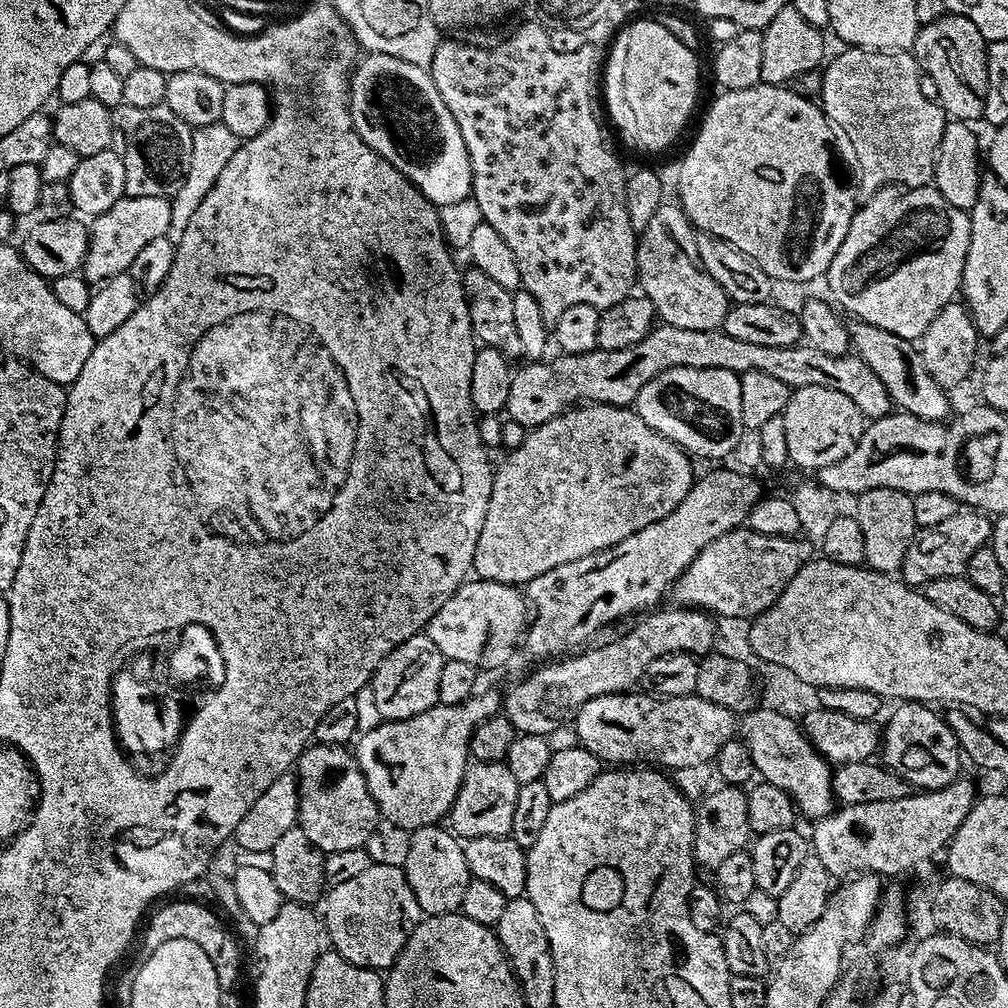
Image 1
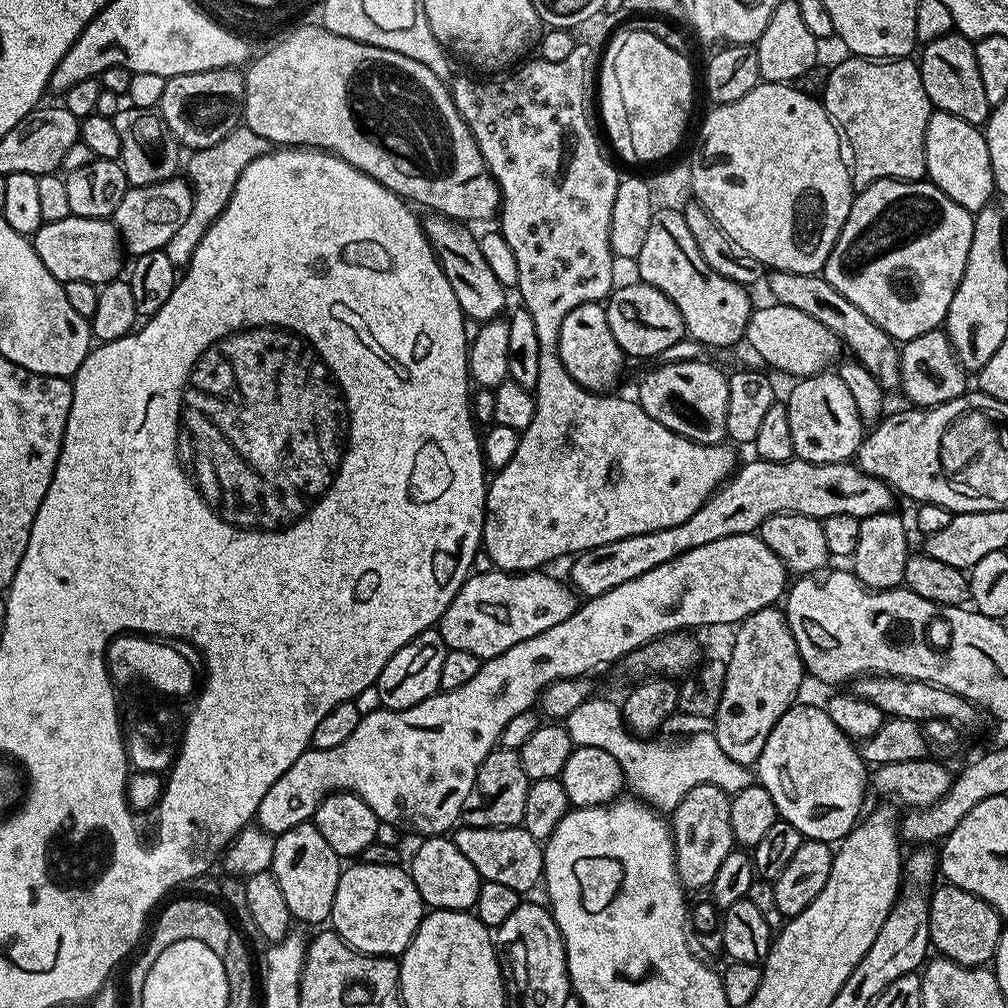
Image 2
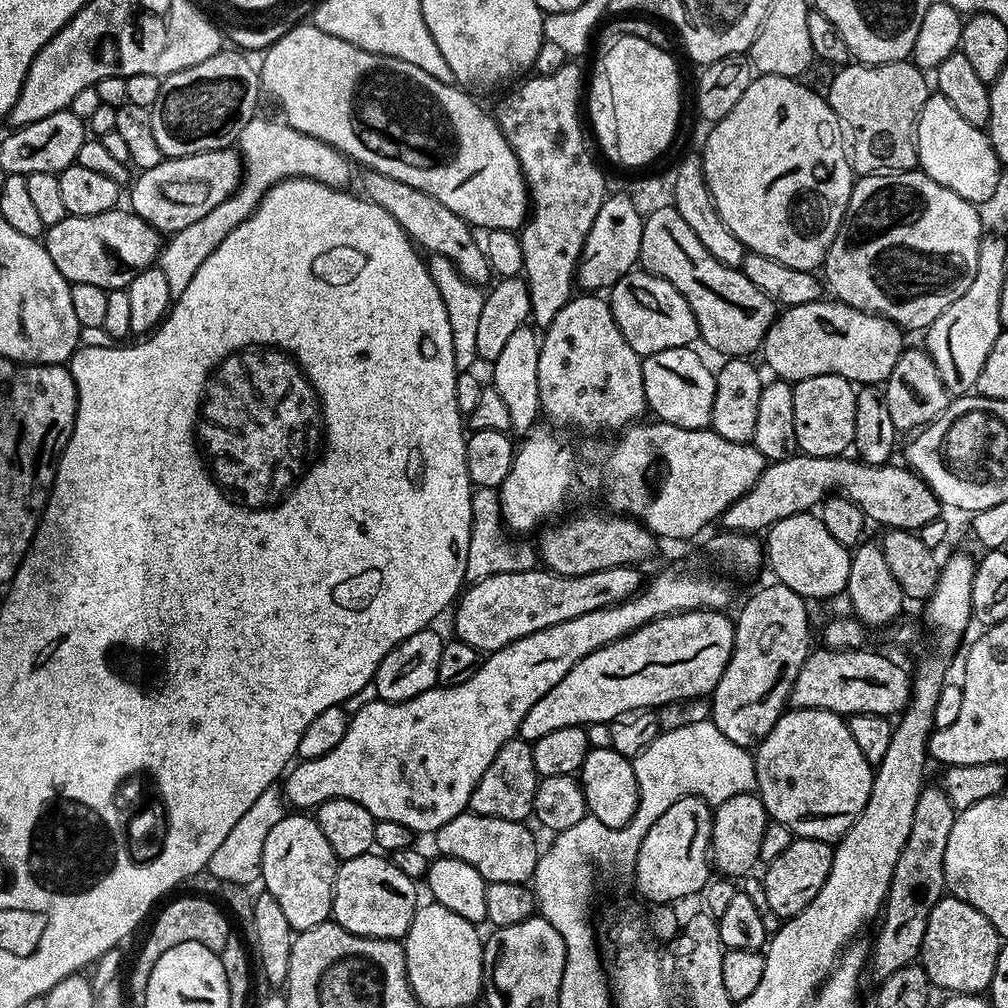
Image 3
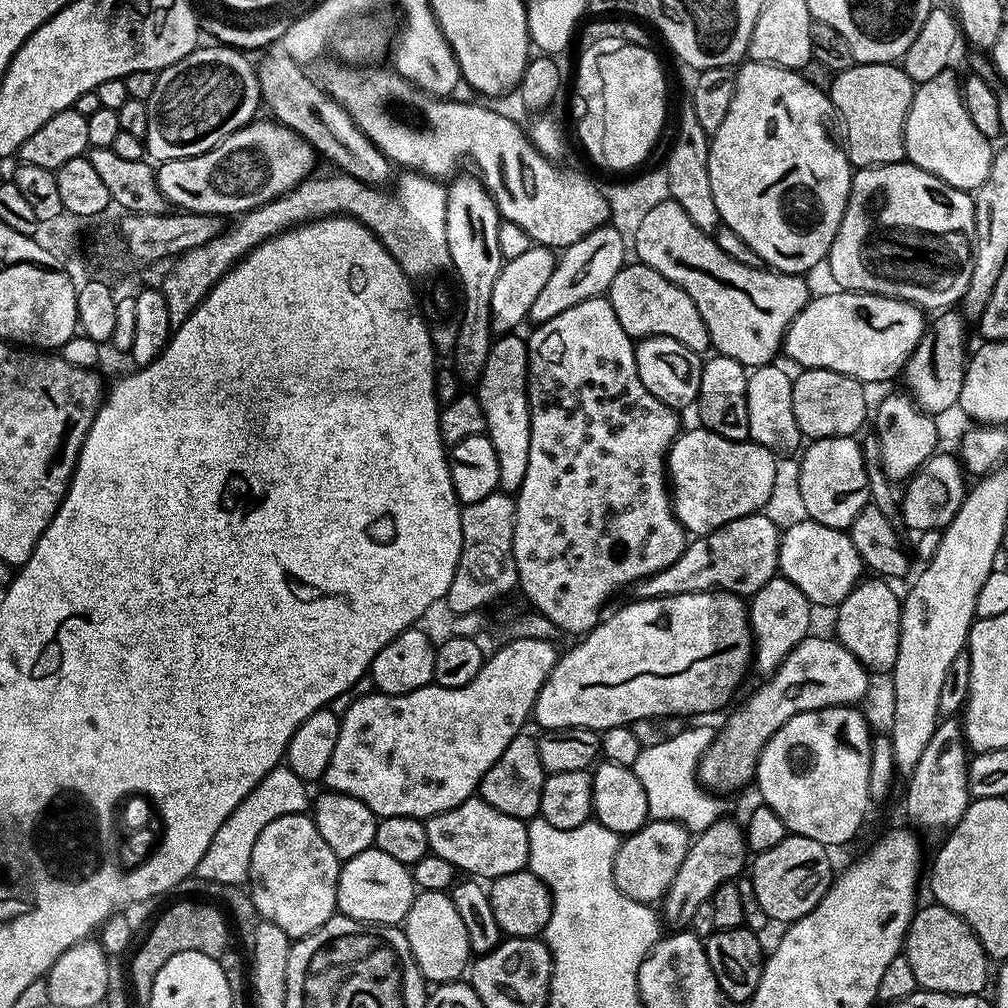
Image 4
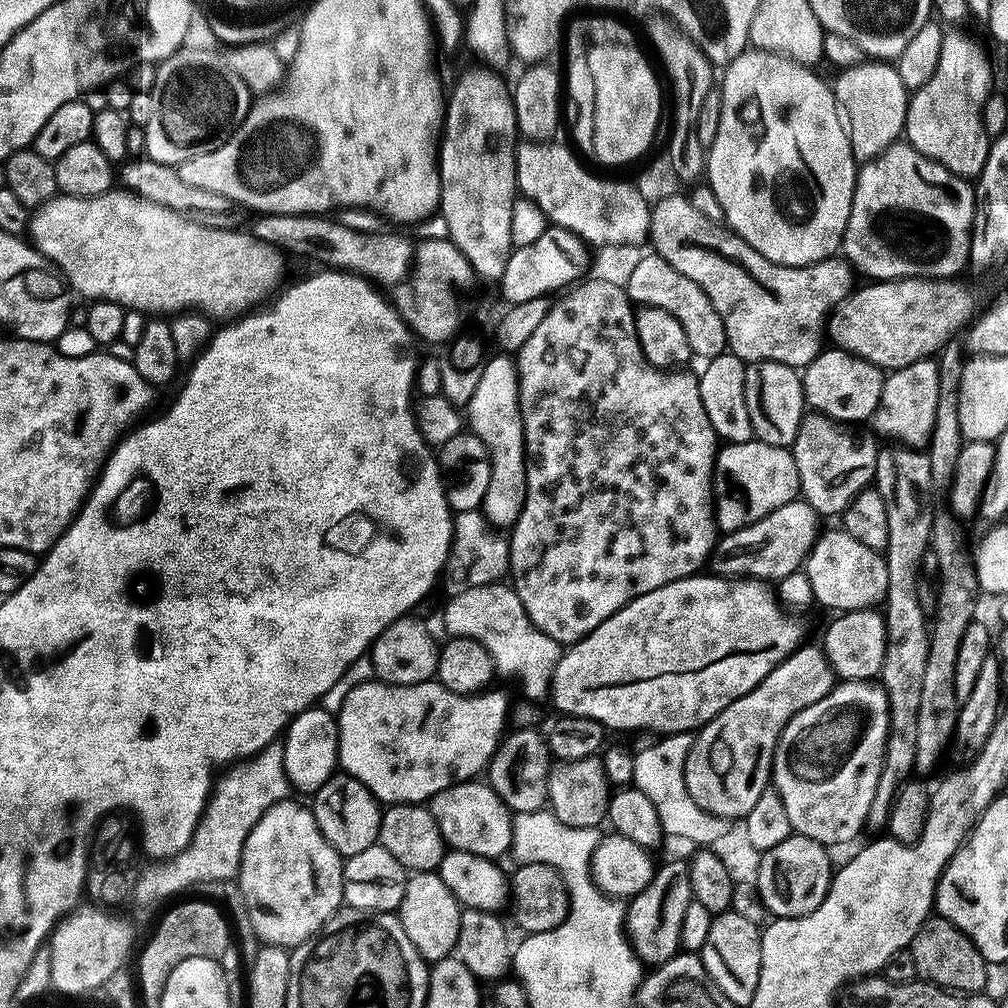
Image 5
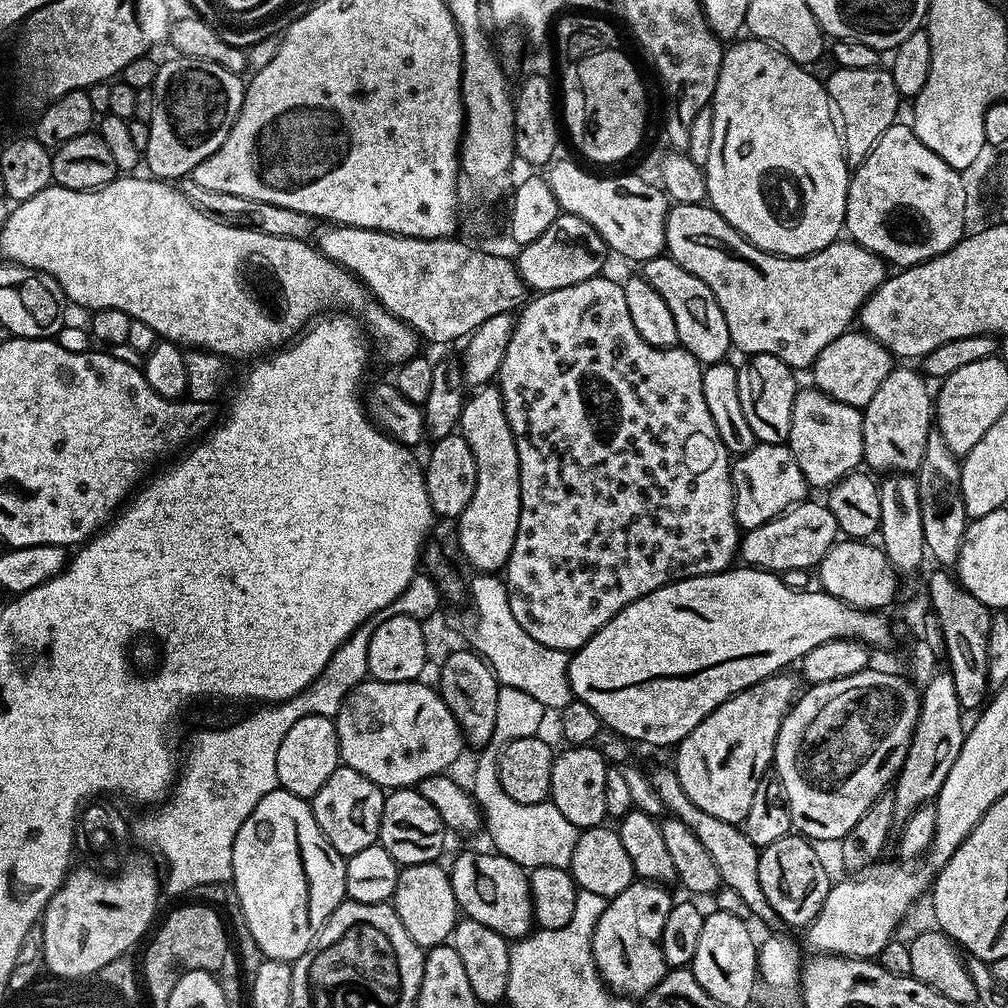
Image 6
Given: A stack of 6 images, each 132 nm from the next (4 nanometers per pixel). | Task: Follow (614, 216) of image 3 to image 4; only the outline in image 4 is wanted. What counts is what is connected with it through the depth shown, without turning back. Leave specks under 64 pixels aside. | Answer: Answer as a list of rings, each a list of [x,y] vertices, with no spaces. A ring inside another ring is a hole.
[[[614,227],[596,228],[590,234],[586,234],[586,238],[578,238],[578,242],[559,253],[553,273],[547,279],[546,286],[538,291],[527,319],[533,325],[545,324],[550,322],[550,318],[558,318],[562,310],[578,306],[578,302],[586,302],[595,296],[604,296],[614,282],[614,274],[618,274],[618,270],[622,270],[625,263],[626,251],[623,248],[622,234]]]

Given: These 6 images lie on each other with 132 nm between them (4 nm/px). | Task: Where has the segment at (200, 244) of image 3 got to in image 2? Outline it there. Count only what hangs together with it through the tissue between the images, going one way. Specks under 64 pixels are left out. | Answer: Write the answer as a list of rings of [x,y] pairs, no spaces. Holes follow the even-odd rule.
[[[237,126],[229,136],[222,138],[222,142],[209,148],[197,148],[189,155],[192,156],[189,160],[187,157],[186,172],[188,168],[188,173],[186,176],[192,185],[190,218],[186,218],[186,222],[182,226],[178,226],[174,238],[170,238],[170,242],[162,249],[172,264],[188,265],[194,250],[198,250],[198,242],[202,242],[202,234],[206,234],[208,227],[220,217],[222,210],[230,202],[230,198],[234,194],[234,186],[238,182],[242,170],[246,170],[246,166],[250,166],[250,162],[254,162],[254,158],[263,156],[265,152],[269,151],[269,148],[270,145],[266,138],[254,134],[254,130]]]

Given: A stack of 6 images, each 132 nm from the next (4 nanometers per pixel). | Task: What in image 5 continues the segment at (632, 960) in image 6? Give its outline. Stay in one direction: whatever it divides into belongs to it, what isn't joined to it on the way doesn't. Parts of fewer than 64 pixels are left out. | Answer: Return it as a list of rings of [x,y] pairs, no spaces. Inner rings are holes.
[[[687,859],[672,860],[664,865],[661,863],[646,890],[631,897],[627,905],[626,935],[645,965],[662,965],[681,951],[682,917],[686,915],[686,906],[693,901],[689,869]]]

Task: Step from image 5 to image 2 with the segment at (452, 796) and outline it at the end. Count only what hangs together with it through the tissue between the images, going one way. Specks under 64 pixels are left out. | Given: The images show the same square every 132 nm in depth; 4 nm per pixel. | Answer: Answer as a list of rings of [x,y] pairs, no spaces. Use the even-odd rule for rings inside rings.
[[[523,826],[514,828],[469,828],[455,829],[454,839],[458,850],[466,854],[470,866],[478,870],[481,881],[498,882],[510,886],[510,890],[527,894],[532,887],[539,885],[544,870],[544,853],[541,841],[535,840]]]

